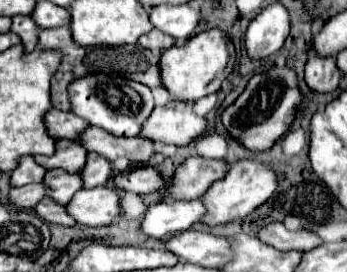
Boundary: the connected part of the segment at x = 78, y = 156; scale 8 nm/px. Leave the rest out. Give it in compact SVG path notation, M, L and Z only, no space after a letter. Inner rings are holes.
M59 139L55 155L51 155L51 157L35 155L35 161L39 161L39 165L43 165L45 169L61 167L61 169L67 169L67 171L75 173L75 171L81 171L85 167L87 149L83 145L79 145L77 141Z

